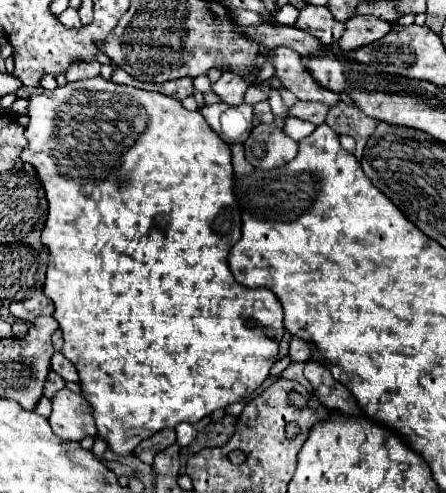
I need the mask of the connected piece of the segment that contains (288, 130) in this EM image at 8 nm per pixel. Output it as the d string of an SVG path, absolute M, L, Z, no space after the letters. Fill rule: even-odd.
M287 118L287 120L285 120L285 126L283 126L283 132L285 132L289 138L293 138L295 142L299 142L299 140L305 138L305 136L309 136L313 130L315 130L313 124L309 124L309 122L305 122L305 120L299 120L299 118Z

